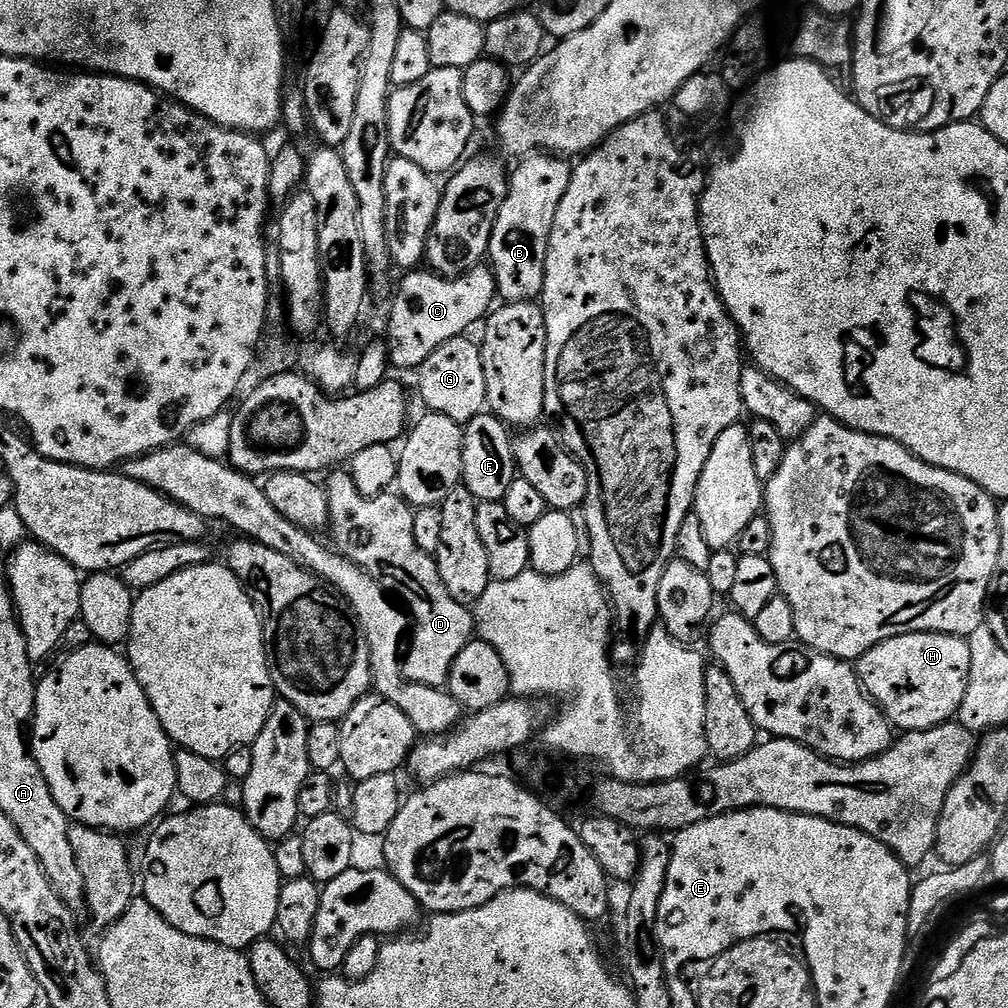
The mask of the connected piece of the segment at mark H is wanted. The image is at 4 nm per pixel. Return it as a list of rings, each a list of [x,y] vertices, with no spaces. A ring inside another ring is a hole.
[[[945,632],[902,634],[871,648],[855,661],[854,667],[865,693],[884,711],[893,729],[901,733],[925,732],[927,728],[949,723],[959,713],[970,682],[970,646],[965,637]]]

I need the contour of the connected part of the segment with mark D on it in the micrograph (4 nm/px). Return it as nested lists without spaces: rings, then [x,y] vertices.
[[[344,470],[333,471],[328,478],[331,543],[347,560],[367,570],[385,590],[397,597],[400,595],[414,621],[408,657],[405,655],[402,660],[405,678],[422,686],[444,688],[454,658],[458,658],[473,639],[473,613],[450,598],[450,590],[446,590],[446,582],[442,582],[442,574],[438,574],[433,553],[422,550],[418,542],[414,542],[413,505],[399,494],[363,496]]]

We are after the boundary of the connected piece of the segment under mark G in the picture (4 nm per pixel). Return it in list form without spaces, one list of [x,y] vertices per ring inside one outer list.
[[[467,335],[456,336],[450,342],[442,342],[426,362],[418,369],[420,396],[428,412],[437,412],[461,426],[485,411],[488,403],[486,394],[486,370],[482,370],[480,345]]]

